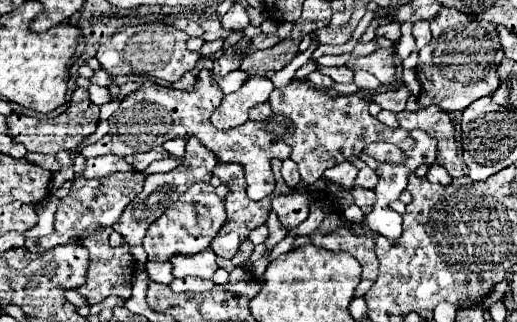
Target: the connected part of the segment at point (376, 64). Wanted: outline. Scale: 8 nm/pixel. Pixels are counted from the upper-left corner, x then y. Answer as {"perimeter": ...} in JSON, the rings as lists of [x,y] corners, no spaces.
{"perimeter":[[[377,49],[375,53],[361,57],[361,64],[354,66],[353,71],[369,71],[371,75],[375,75],[385,87],[393,87],[395,85],[395,51],[393,49]]]}

